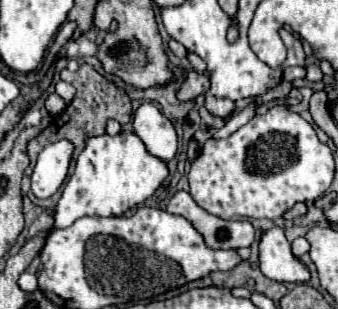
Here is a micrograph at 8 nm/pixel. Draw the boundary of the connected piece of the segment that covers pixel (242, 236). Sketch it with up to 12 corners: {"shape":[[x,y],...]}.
{"shape":[[185,191],[167,211],[185,217],[211,249],[253,243],[249,221],[223,221],[201,209]]}

